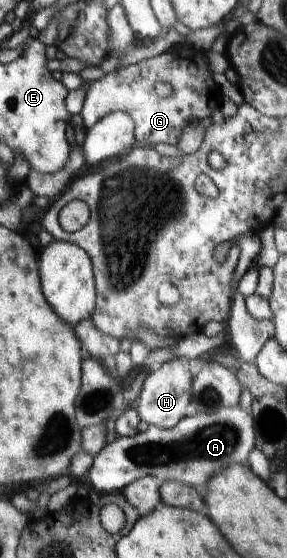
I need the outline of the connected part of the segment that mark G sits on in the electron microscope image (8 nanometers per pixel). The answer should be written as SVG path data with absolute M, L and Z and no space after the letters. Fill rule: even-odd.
M219 33L208 51L197 49L188 43L173 45L161 55L127 65L106 74L97 82L92 82L87 89L85 103L80 113L83 127L88 130L107 113L123 111L131 115L131 121L135 125L136 147L153 148L159 143L177 145L185 125L193 119L199 121L210 119L213 109L220 107L222 95L215 84L213 67L211 67L213 64L208 54L217 52L226 56L227 40L227 35ZM157 83L169 83L173 87L173 95L161 99L155 93Z

